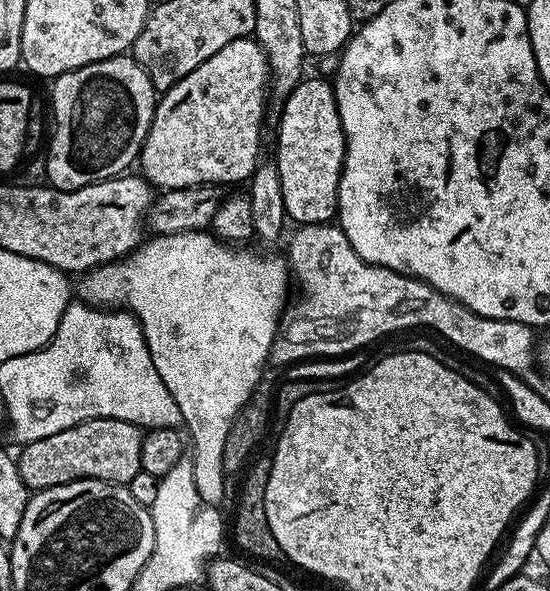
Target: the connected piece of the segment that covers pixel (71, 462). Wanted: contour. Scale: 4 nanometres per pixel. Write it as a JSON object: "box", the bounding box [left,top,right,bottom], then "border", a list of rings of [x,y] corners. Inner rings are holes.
{"box":[17,418,145,492],"border":[[[114,418],[86,420],[69,430],[57,430],[49,438],[22,445],[17,452],[21,478],[30,490],[40,492],[78,480],[108,480],[111,484],[128,484],[143,471],[141,444],[145,432],[137,424]]]}

